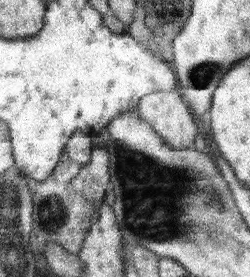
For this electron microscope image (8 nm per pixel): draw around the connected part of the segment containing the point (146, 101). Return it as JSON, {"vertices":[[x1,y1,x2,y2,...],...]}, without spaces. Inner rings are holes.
{"vertices":[[179,92,144,96,137,111,174,149,194,148,202,123]]}

